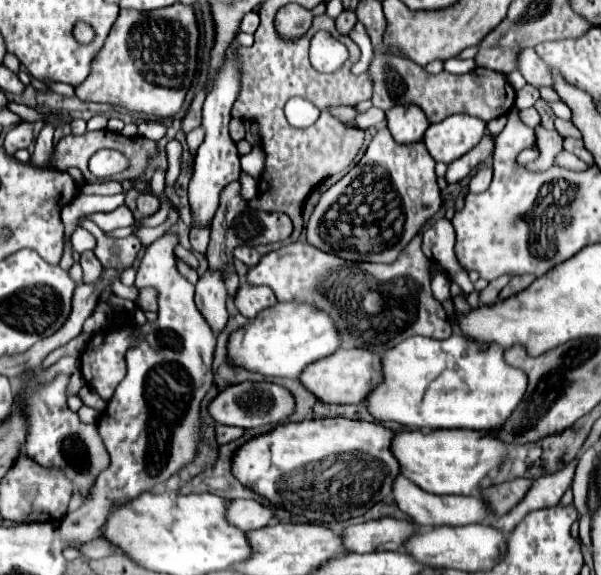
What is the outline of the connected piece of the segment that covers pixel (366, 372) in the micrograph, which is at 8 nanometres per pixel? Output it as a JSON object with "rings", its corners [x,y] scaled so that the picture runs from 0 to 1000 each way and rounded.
{"rings":[[[566,603],[562,614],[556,614],[556,621],[539,621],[536,628],[512,635],[499,652],[499,663],[539,701],[602,701],[636,666],[636,621],[609,607]]]}

